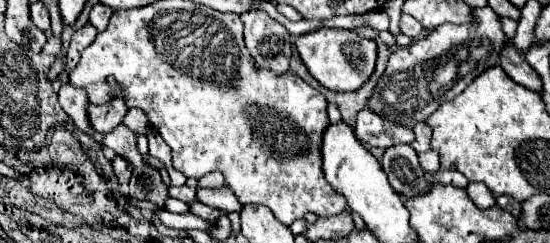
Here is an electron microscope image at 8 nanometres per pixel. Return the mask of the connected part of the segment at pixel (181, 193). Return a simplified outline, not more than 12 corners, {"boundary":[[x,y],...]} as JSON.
{"boundary":[[171,187],[173,199],[181,199],[185,203],[198,201],[195,189]]}

